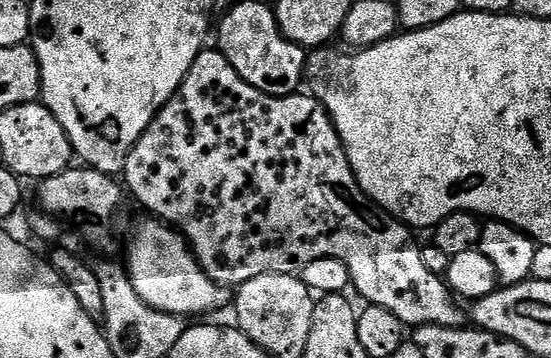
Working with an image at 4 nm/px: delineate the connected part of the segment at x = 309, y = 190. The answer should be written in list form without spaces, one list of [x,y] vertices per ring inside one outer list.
[[[203,48],[198,53],[188,76],[180,84],[180,88],[160,108],[160,112],[154,115],[152,124],[140,136],[138,143],[132,148],[132,152],[126,161],[124,171],[124,186],[130,194],[142,206],[151,210],[155,219],[161,220],[171,228],[177,228],[182,237],[186,239],[189,247],[194,252],[194,259],[200,264],[200,268],[216,284],[227,288],[243,286],[248,280],[256,280],[256,276],[265,274],[293,274],[297,275],[312,260],[331,258],[332,260],[344,260],[348,264],[348,272],[353,289],[358,289],[358,294],[363,298],[363,303],[380,308],[388,308],[392,316],[402,321],[403,327],[417,328],[420,326],[439,326],[440,328],[462,328],[467,325],[468,314],[465,309],[461,310],[459,299],[455,297],[449,286],[439,275],[428,272],[422,259],[422,251],[419,243],[414,243],[411,227],[405,222],[398,221],[382,207],[374,205],[374,201],[359,188],[354,181],[354,173],[350,167],[350,161],[346,155],[346,149],[338,138],[334,127],[334,121],[327,114],[317,98],[306,92],[289,94],[283,98],[268,96],[252,84],[240,80],[236,68],[224,60],[224,56],[216,48]]]

